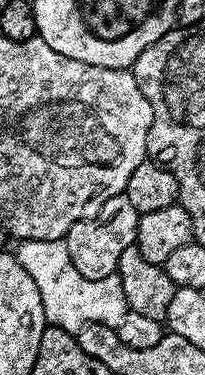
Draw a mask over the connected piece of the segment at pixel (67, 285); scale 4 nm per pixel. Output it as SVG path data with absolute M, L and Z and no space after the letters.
M31 239L20 242L16 247L16 259L23 271L35 279L35 287L39 287L39 295L43 299L46 322L52 328L65 329L74 335L84 325L106 325L116 330L119 323L123 323L123 315L131 311L119 277L114 275L103 279L87 279L79 275L71 263L69 248L65 246L64 240Z

